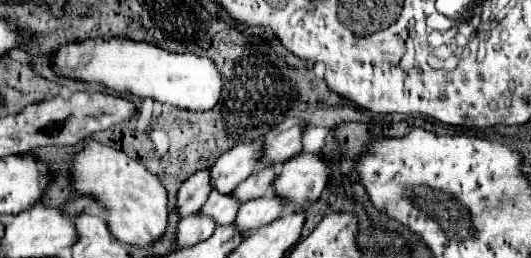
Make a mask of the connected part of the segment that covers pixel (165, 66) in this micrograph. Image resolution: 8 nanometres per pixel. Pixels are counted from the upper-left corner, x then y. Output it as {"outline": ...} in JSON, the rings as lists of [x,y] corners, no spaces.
{"outline":[[[95,39],[67,45],[55,51],[53,63],[59,75],[83,79],[87,83],[103,83],[115,93],[129,91],[187,111],[213,109],[223,89],[223,73],[213,59],[193,53],[169,53],[149,43],[133,43],[129,39]]]}

